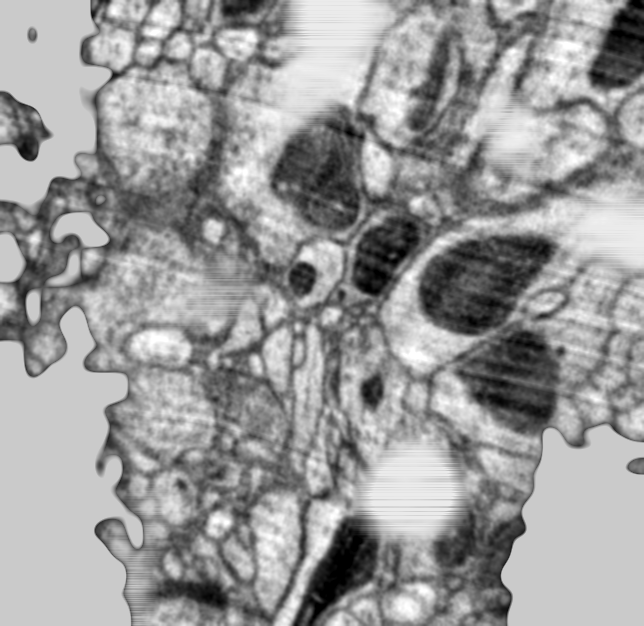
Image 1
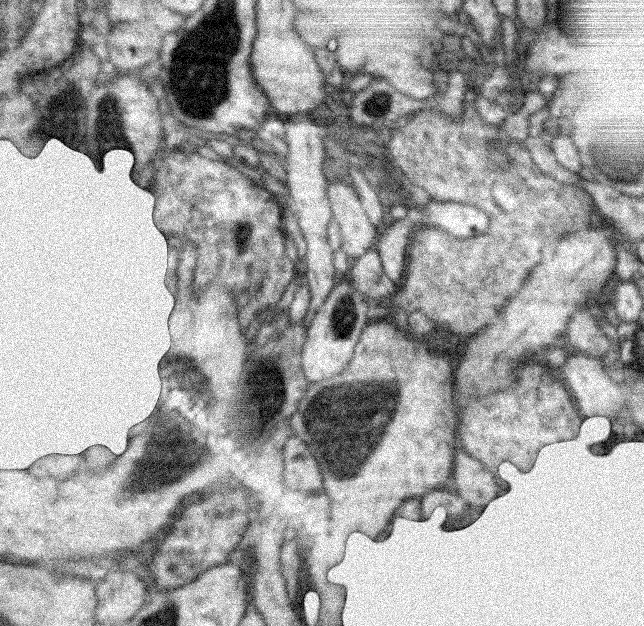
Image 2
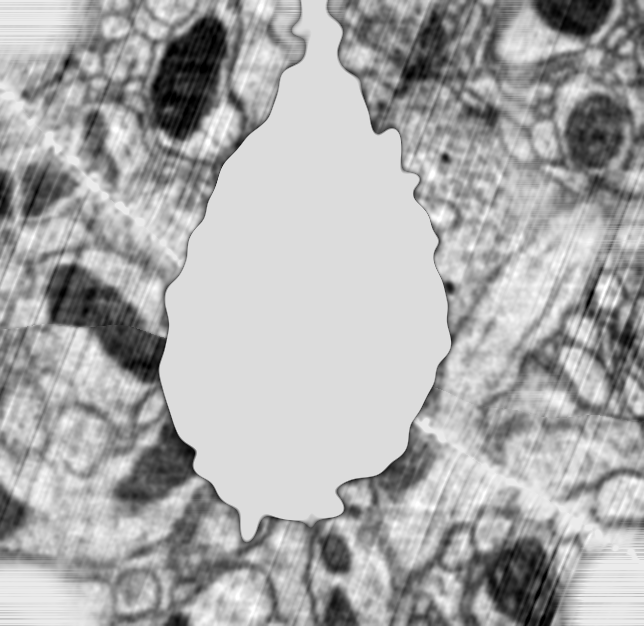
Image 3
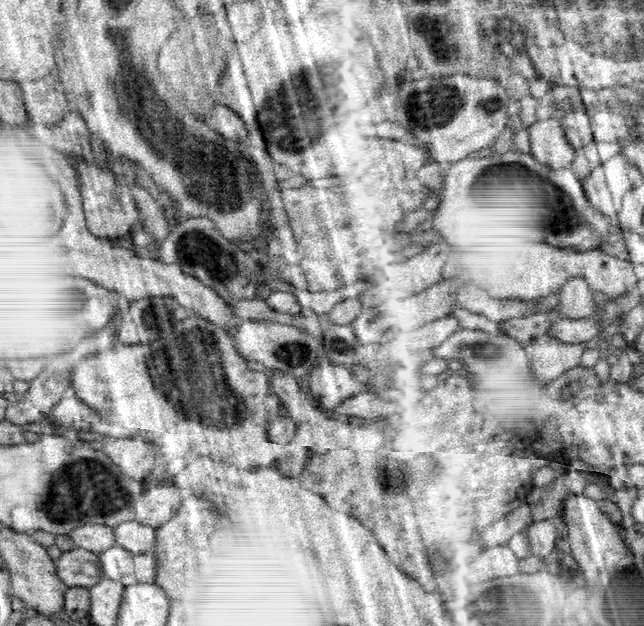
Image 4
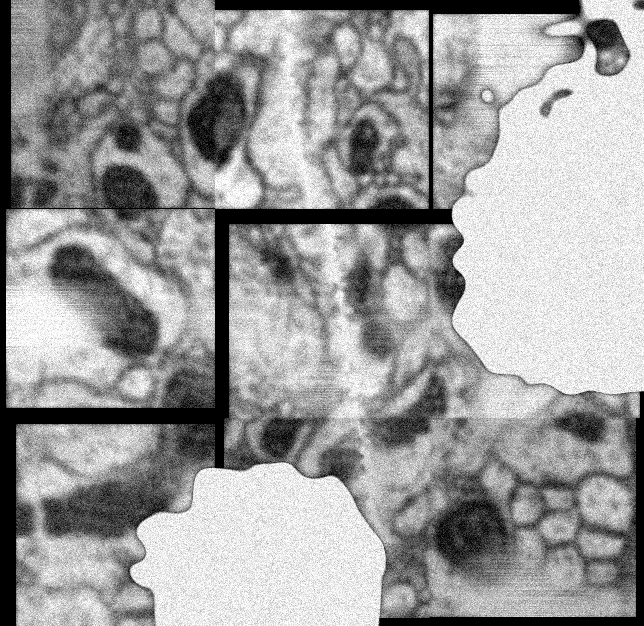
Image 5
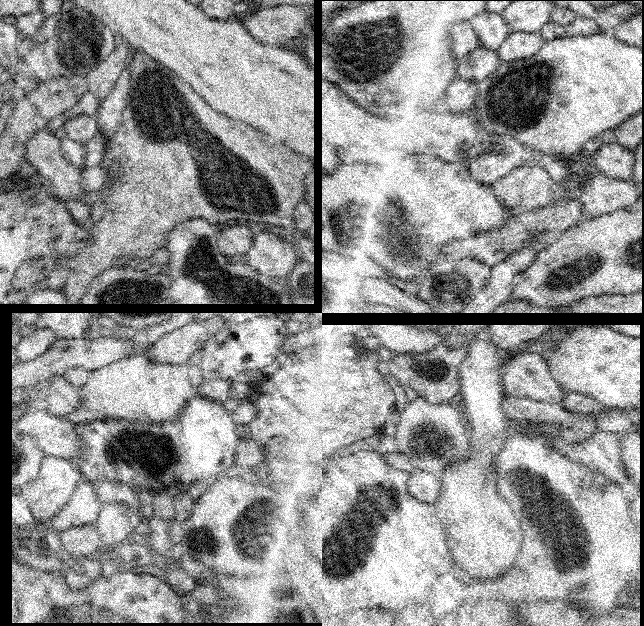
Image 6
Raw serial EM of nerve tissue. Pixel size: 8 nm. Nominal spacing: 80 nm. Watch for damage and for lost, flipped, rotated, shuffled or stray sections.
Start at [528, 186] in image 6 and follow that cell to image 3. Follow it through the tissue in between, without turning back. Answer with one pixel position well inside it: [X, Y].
[462, 551]

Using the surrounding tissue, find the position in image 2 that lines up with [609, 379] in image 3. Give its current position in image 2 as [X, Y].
[614, 391]

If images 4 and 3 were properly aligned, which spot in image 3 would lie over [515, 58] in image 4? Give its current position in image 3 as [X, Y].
[45, 102]

